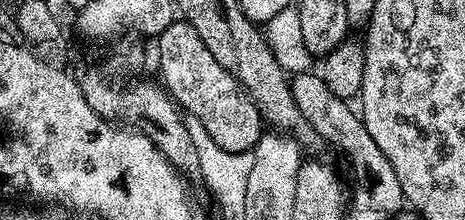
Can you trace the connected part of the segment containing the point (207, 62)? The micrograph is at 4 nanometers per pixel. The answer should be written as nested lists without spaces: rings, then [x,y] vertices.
[[[178,18],[156,37],[155,44],[161,51],[160,83],[182,113],[203,122],[203,130],[211,134],[215,146],[223,146],[228,152],[252,152],[263,131],[259,110],[242,90],[241,83],[215,62],[211,50],[203,46],[203,38],[199,38],[185,20]]]

